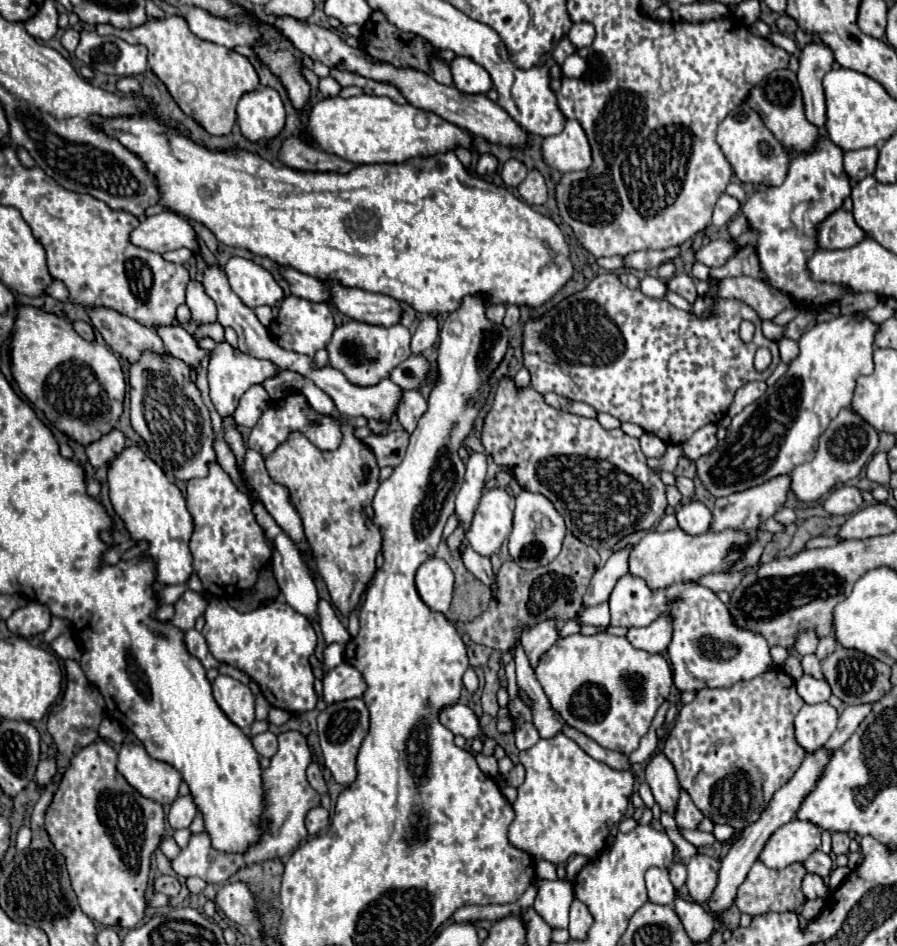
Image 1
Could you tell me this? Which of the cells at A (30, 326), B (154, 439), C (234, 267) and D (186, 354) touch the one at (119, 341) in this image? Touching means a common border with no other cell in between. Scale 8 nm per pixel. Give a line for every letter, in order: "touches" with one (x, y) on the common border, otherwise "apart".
A: touches (112, 350)
B: touches (150, 352)
C: apart
D: touches (163, 342)

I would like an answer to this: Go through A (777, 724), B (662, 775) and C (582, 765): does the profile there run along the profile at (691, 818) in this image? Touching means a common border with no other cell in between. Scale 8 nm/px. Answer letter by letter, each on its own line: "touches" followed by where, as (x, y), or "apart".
A: touches (693, 801)
B: touches (676, 801)
C: apart

